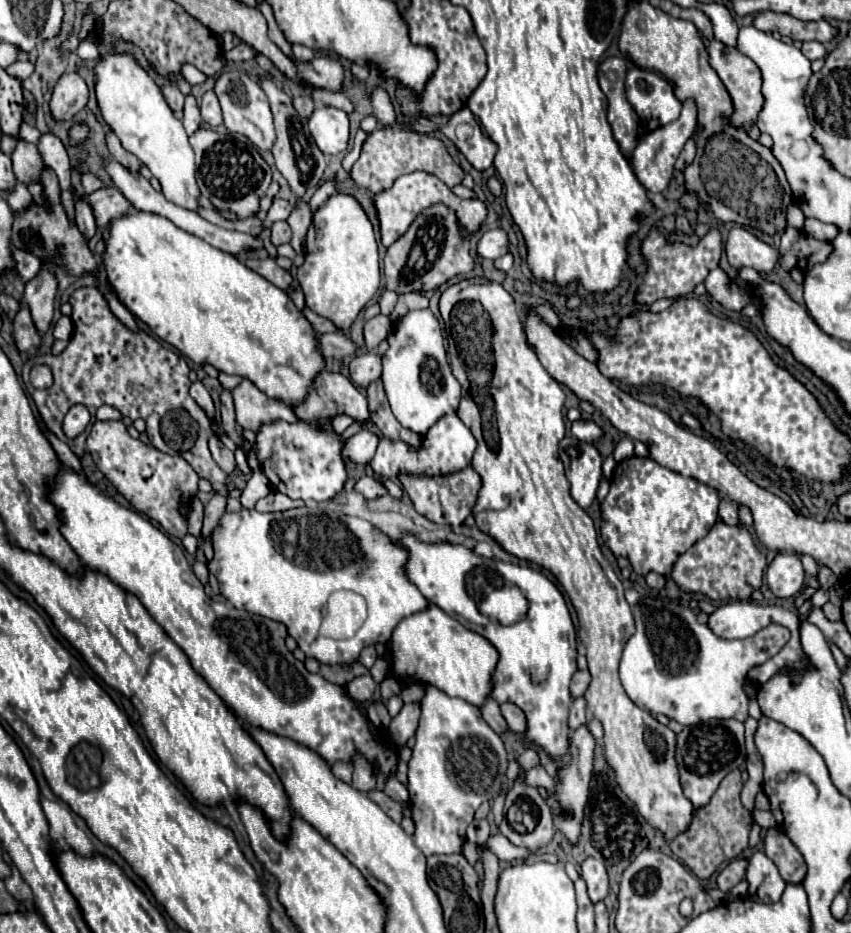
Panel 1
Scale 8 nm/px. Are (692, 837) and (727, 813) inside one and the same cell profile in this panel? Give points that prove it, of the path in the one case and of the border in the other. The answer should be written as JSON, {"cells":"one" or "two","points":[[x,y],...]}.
{"cells":"one","points":[[706,819]]}

